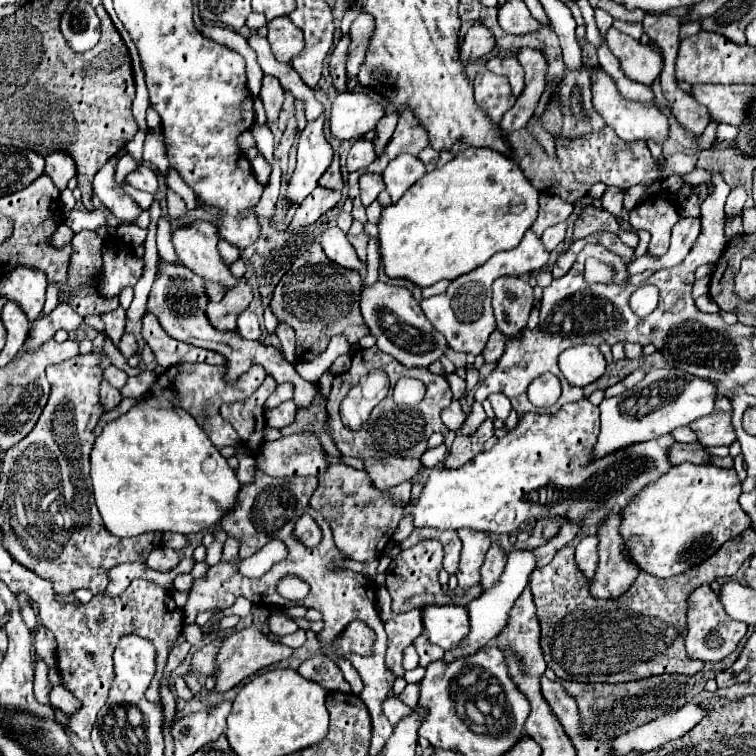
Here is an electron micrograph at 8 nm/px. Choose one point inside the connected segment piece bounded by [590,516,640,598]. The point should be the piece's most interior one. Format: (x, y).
(615, 573)

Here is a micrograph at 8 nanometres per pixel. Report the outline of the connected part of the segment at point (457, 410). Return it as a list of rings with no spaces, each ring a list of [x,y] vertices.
[[[454,400],[454,402],[452,402],[448,408],[444,408],[444,412],[442,412],[442,422],[444,422],[452,432],[458,432],[458,430],[462,428],[464,420],[466,420],[466,414],[462,412],[462,406],[460,406],[458,400]]]

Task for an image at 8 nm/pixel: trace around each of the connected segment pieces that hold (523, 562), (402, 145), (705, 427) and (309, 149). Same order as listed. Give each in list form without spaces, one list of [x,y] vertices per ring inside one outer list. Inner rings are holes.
[[[514,550],[514,552],[508,554],[508,562],[506,562],[506,568],[504,568],[504,572],[502,572],[498,584],[496,584],[494,588],[490,588],[488,592],[484,592],[480,598],[476,598],[476,600],[472,600],[472,602],[468,604],[470,634],[468,634],[468,638],[462,642],[460,648],[450,650],[450,652],[444,654],[444,660],[446,660],[446,662],[452,662],[452,660],[456,660],[456,658],[460,658],[460,656],[468,656],[468,654],[478,652],[478,650],[484,648],[492,638],[496,638],[496,636],[500,634],[500,630],[504,628],[504,624],[506,624],[506,620],[508,620],[508,612],[510,612],[514,600],[520,596],[520,592],[522,592],[524,586],[528,584],[528,578],[530,578],[534,566],[536,566],[536,558],[532,556],[530,550]]]
[[[402,108],[396,132],[392,134],[392,138],[386,144],[386,148],[382,150],[382,154],[366,168],[366,172],[382,174],[384,168],[390,164],[390,160],[394,160],[398,154],[418,156],[424,148],[428,148],[428,134],[424,132],[424,128],[420,128],[420,122],[412,114],[412,110]]]
[[[716,396],[716,408],[712,414],[694,420],[692,430],[698,434],[698,442],[704,446],[730,446],[736,440],[734,428],[730,424],[732,402],[726,396]]]
[[[318,116],[308,122],[298,138],[298,162],[292,180],[286,190],[288,202],[302,202],[316,186],[318,178],[326,172],[332,162],[334,150],[324,134],[326,116]]]

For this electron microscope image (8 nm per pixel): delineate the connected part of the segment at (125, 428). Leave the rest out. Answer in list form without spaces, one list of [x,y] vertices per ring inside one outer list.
[[[148,398],[102,428],[90,454],[90,478],[104,526],[118,538],[140,536],[144,532],[178,532],[184,536],[204,532],[216,526],[224,514],[236,510],[242,488],[236,470],[228,466],[198,422],[166,398]]]

